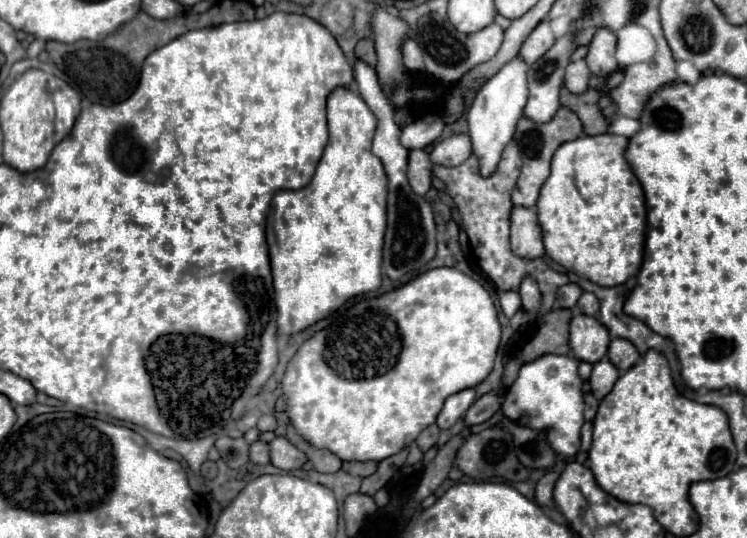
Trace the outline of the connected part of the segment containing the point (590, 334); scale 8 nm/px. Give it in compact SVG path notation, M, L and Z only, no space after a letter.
M577 314L569 324L569 346L575 358L595 364L607 356L609 348L609 332L595 318L587 314Z

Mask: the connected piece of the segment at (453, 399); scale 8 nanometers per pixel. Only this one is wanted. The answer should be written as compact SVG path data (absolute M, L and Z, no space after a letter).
M467 388L467 390L461 390L461 392L449 396L445 400L445 404L443 404L441 414L437 416L437 426L441 430L451 428L469 410L469 406L473 404L473 400L475 400L475 390L473 388Z

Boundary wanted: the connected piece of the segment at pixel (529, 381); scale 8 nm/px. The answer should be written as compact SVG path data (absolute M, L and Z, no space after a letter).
M545 354L533 362L521 366L517 380L505 394L503 414L519 426L545 430L549 446L561 456L575 456L579 452L579 430L583 426L583 392L581 378L577 374L577 360L573 356Z

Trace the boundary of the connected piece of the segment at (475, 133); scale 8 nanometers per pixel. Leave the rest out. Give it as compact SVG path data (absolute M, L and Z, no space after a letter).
M519 58L507 62L489 82L481 86L471 108L467 110L467 134L471 138L473 156L479 162L479 174L489 176L497 170L503 148L513 140L515 126L523 116L527 102L527 64Z

